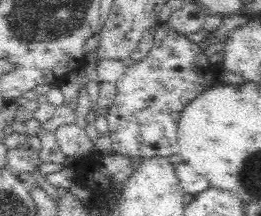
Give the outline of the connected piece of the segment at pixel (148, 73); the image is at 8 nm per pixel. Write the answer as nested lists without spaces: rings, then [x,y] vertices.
[[[163,23],[162,26],[158,27],[154,33],[153,46],[145,57],[137,61],[131,61],[125,64],[125,71],[123,75],[116,81],[116,96],[112,105],[106,109],[106,119],[108,120],[108,131],[107,135],[111,138],[112,146],[115,155],[121,155],[131,159],[133,157],[149,158],[149,157],[173,157],[179,151],[178,147],[178,123],[180,120],[181,112],[183,108],[190,102],[193,101],[198,95],[205,93],[208,89],[211,89],[216,85],[215,71],[213,67],[207,63],[207,55],[204,51],[197,47],[197,44],[187,40],[184,34],[175,32],[175,30],[169,28],[167,24]]]

